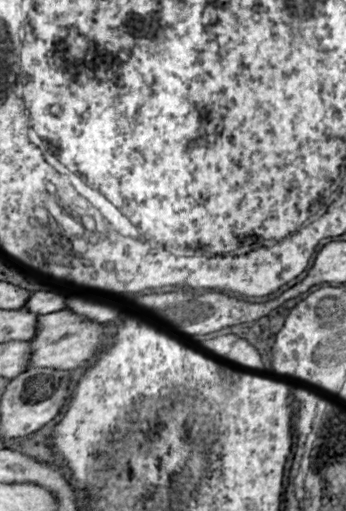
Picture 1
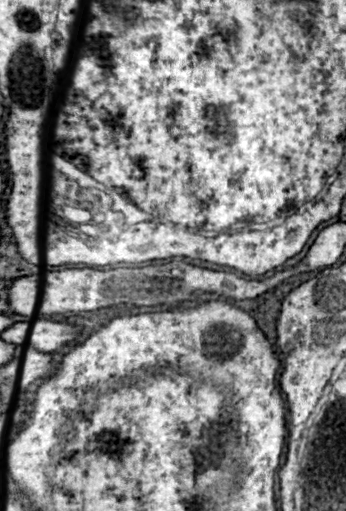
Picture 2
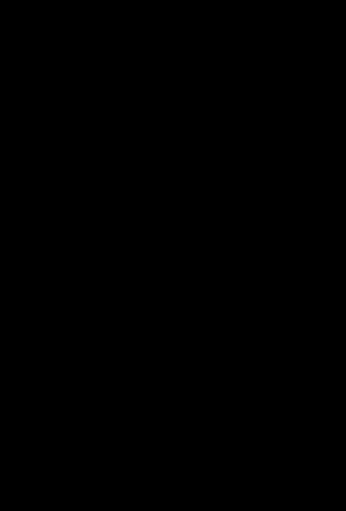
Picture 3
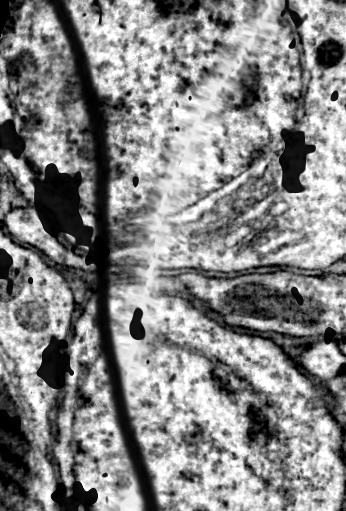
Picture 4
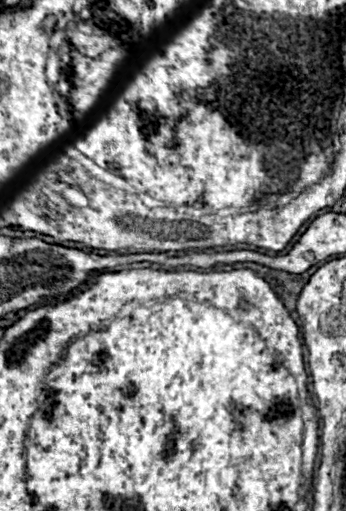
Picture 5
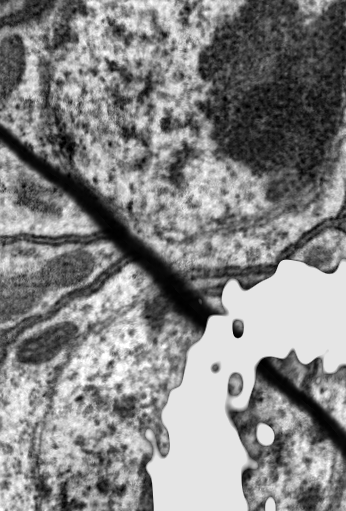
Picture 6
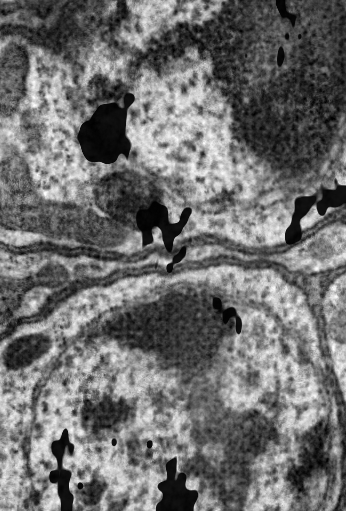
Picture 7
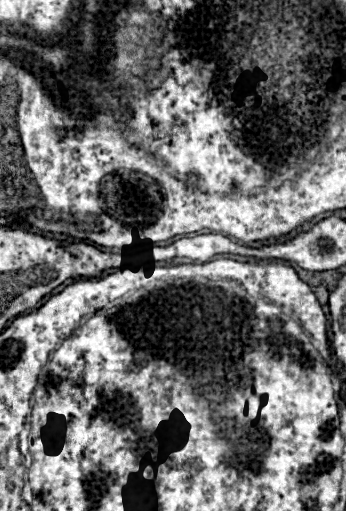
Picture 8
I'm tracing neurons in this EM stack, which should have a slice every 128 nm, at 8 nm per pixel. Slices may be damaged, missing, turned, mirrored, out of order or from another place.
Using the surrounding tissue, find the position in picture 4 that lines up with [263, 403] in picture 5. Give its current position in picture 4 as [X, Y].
[97, 397]

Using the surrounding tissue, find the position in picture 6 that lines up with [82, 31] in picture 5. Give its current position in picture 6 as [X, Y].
[55, 24]

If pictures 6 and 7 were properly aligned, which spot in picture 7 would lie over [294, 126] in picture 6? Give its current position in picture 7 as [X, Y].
[303, 115]

